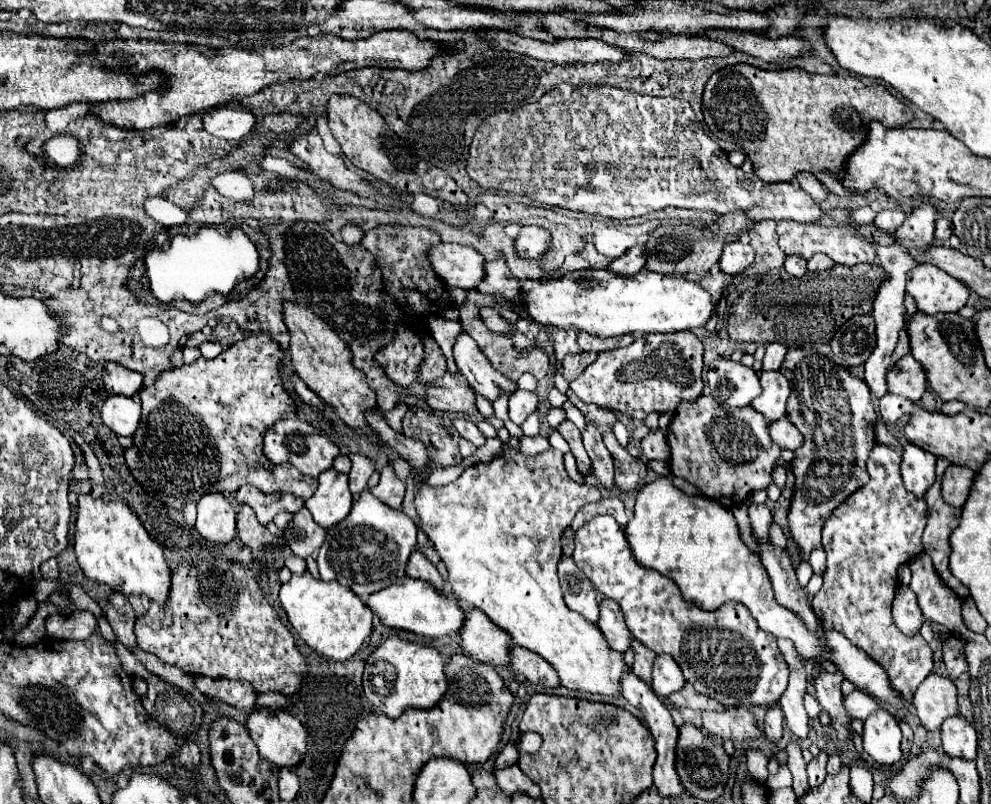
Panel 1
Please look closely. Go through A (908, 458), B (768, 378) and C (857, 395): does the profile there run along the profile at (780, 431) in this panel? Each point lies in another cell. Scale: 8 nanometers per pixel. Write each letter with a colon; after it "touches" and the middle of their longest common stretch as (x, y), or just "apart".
A: apart
B: touches (777, 419)
C: touches (797, 430)

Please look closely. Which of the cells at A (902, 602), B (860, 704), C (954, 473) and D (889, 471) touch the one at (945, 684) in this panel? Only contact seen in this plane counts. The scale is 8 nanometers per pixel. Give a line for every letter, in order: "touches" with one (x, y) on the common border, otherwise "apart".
A: apart
B: apart
C: apart
D: touches (920, 684)

